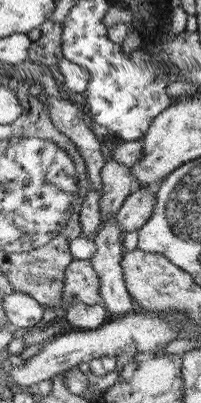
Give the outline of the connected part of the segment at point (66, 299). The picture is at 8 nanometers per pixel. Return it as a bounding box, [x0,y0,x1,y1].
[60,259,101,311]

